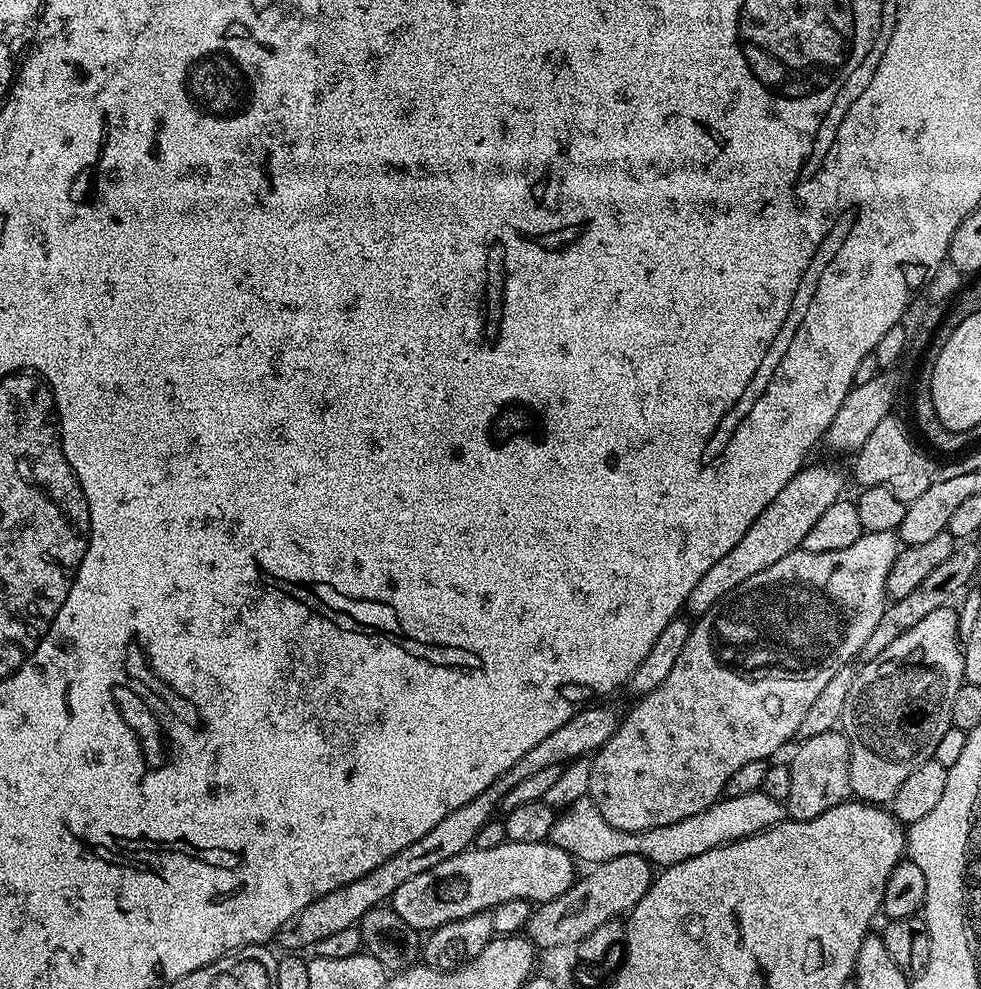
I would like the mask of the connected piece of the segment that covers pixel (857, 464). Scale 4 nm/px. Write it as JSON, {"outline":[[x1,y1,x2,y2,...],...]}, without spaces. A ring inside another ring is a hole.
{"outline":[[893,414,882,418,876,429,862,442,862,446,854,453,856,460,852,464,852,472,856,475,857,485,860,488,870,486,889,485,897,490,904,490,907,484,912,484,911,498,918,498,930,486,934,475,934,468,928,465,928,456,924,452,916,452,916,444,910,433,904,429,904,424]]}

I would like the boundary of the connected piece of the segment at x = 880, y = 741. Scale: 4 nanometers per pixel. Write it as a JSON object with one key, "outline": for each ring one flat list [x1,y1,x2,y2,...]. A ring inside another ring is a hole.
{"outline":[[945,606,934,610,934,614,926,614,922,622,914,622,913,628,906,630,902,638,890,642,878,658,857,671,839,723,850,746,850,786,857,801,887,805,894,794,898,794,898,786,902,786,918,766,935,757,942,734,952,727,950,706,954,706,954,694,958,694,961,684,965,683,963,658,957,609]]}

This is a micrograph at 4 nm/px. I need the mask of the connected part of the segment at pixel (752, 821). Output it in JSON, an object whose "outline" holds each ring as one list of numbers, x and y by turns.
{"outline":[[761,790,754,794,724,796,706,806,706,810,698,810,698,814,682,818,682,822,670,822,670,826,654,826,645,832,631,832,610,826,610,822,602,818,602,810,598,810,592,797,587,795,578,798,557,815,550,843,569,852,577,862,585,860,588,866,610,862,610,858,623,858,625,854,638,854,645,856,657,869,663,870,678,866,678,862,686,862,686,858,698,858,698,854,706,854,706,850,750,838,781,824,785,818,785,801,770,798,770,794]]}

